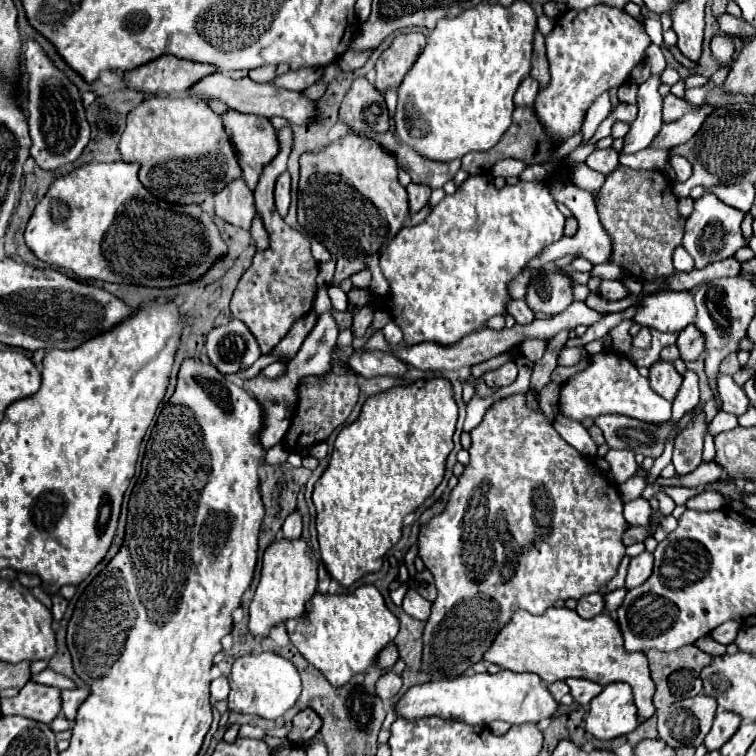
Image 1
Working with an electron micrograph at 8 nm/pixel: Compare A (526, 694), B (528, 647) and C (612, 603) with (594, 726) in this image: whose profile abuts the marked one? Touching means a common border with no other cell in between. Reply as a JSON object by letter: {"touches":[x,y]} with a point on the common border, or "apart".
{"A":"apart","B":{"touches":[632,695]},"C":"apart"}

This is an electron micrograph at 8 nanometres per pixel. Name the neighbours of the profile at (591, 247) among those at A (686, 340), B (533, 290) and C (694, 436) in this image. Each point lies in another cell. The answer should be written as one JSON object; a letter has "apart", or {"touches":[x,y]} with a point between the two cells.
{"A":"apart","B":{"touches":[543,266]},"C":"apart"}

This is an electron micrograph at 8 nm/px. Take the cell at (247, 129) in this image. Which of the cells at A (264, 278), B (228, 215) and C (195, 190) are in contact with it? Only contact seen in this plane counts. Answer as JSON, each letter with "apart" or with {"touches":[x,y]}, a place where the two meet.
{"A":{"touches":[270,161]},"B":{"touches":[246,185]},"C":{"touches":[232,146]}}

